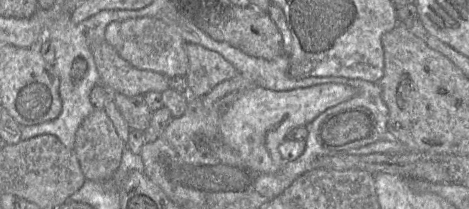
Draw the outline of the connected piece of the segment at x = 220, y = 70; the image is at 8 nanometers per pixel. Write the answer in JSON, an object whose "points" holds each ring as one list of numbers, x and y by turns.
{"points":[[185,43,185,51,188,57,186,79,189,97,202,98,216,85,238,74,219,53,199,44]]}

